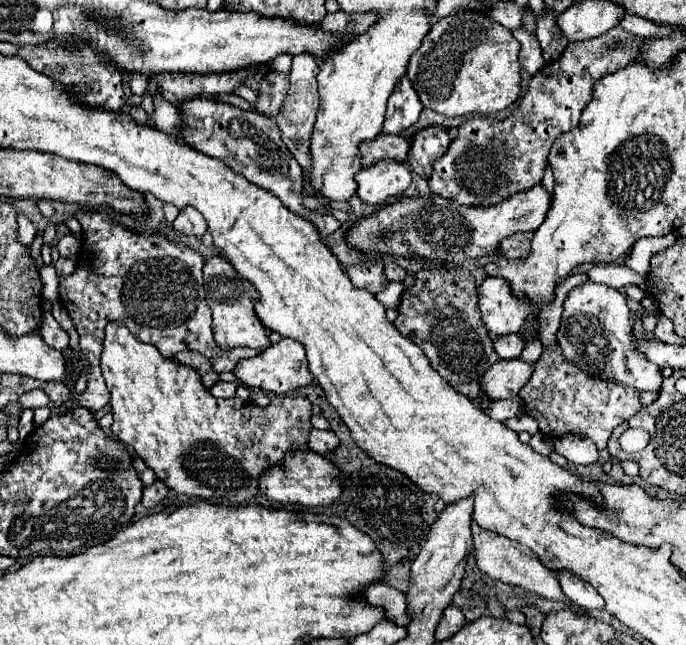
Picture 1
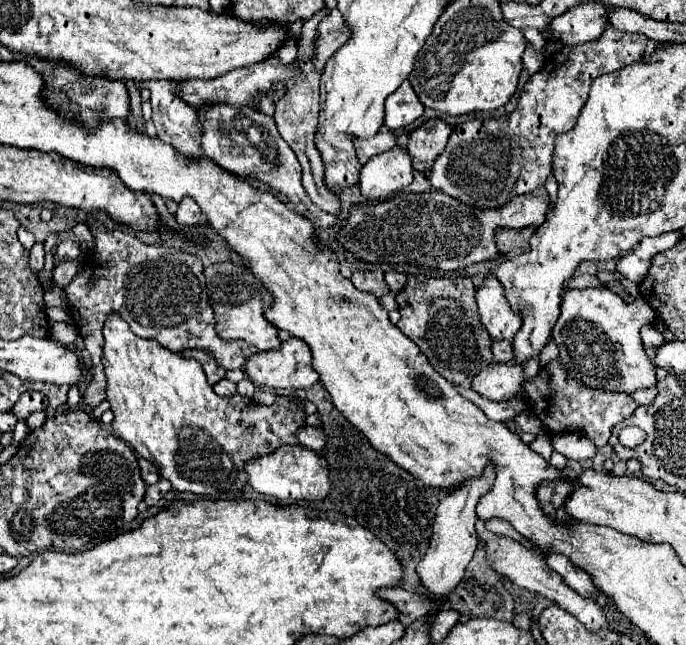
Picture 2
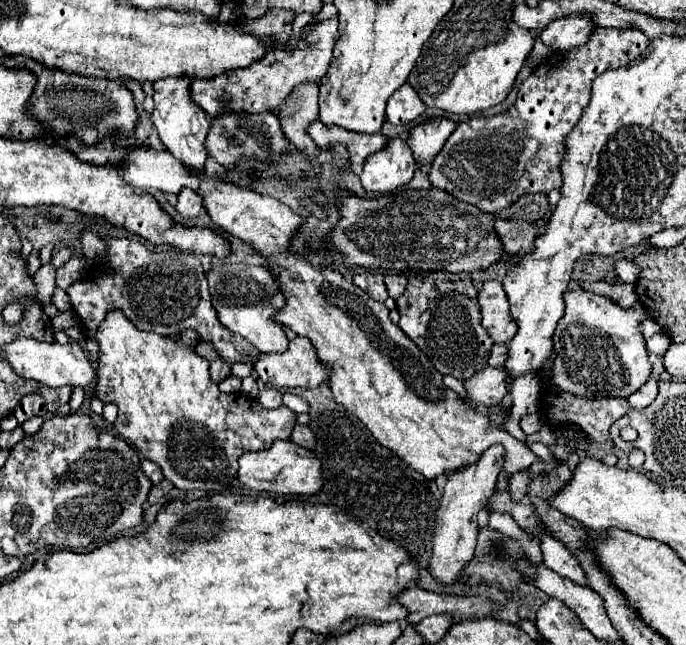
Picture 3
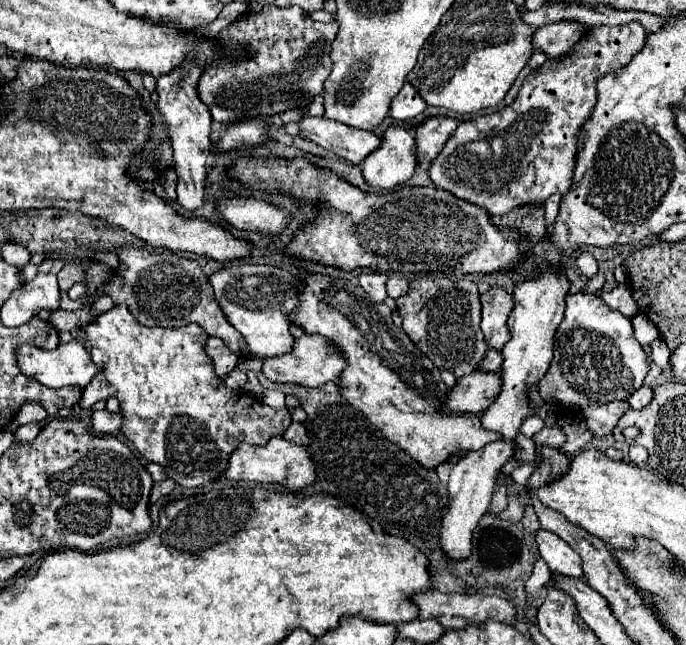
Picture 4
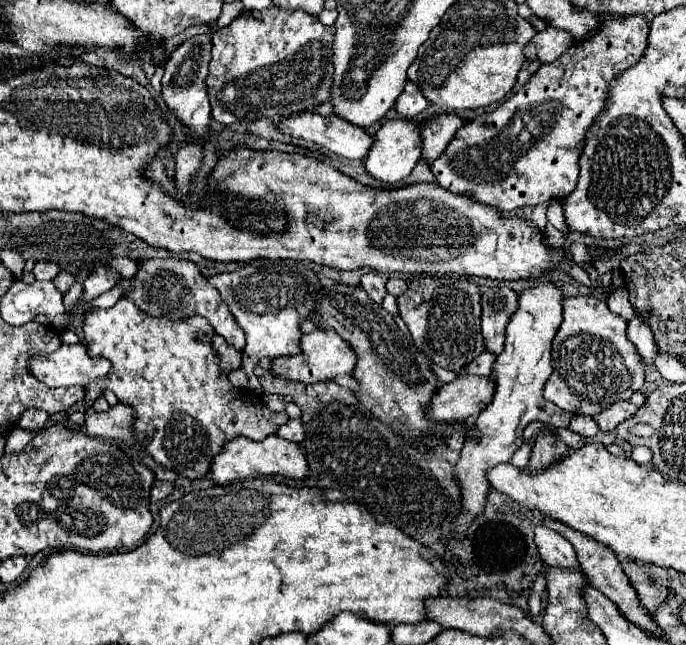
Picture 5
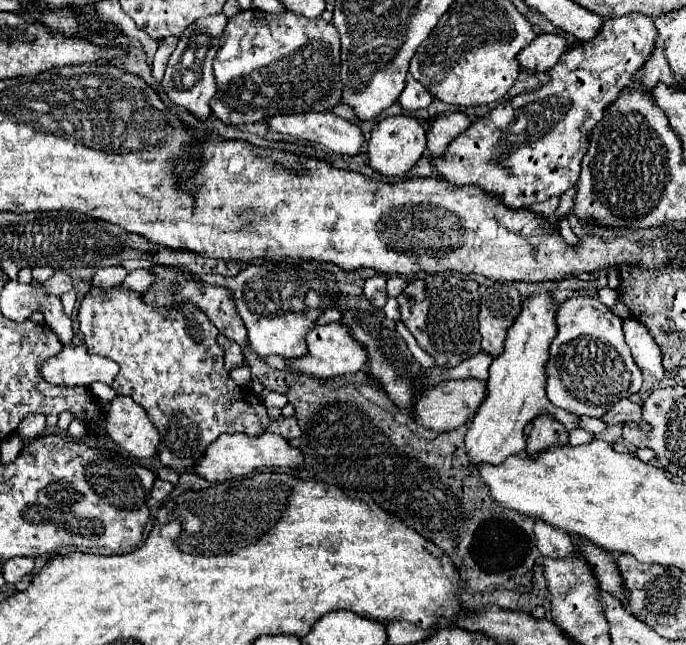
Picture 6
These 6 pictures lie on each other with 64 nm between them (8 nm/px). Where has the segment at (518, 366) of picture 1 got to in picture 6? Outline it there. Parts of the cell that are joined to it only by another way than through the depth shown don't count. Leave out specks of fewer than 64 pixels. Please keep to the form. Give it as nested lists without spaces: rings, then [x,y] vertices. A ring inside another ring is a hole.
[[[468,378],[468,380],[444,380],[440,384],[436,384],[434,388],[426,390],[426,394],[416,400],[416,408],[412,412],[412,420],[418,426],[430,428],[430,430],[448,432],[448,430],[454,430],[454,428],[466,424],[466,420],[472,414],[476,414],[476,410],[480,408],[480,404],[482,404],[484,398],[486,398],[486,382],[480,382],[476,378]]]

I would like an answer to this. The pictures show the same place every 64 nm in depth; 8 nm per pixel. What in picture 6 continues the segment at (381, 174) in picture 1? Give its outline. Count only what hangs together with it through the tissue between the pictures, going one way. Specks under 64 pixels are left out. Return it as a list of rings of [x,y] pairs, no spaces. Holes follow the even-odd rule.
[[[392,116],[380,120],[372,128],[372,136],[368,140],[368,166],[382,176],[402,176],[406,174],[418,158],[424,154],[426,136],[420,122],[412,116]]]

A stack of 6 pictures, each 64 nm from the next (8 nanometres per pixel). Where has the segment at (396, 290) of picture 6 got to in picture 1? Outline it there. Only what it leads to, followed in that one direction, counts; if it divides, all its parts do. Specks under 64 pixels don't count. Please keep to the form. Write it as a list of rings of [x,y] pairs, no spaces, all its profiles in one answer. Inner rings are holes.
[[[390,262],[390,264],[386,264],[386,276],[388,276],[388,280],[390,282],[402,282],[404,280],[404,276],[406,276],[406,270],[404,268],[400,268],[398,264],[394,264],[394,262]]]

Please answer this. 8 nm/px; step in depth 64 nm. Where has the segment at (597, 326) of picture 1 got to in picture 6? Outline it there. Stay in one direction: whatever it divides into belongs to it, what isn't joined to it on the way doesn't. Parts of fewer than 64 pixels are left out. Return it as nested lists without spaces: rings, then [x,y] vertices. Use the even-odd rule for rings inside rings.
[[[570,298],[566,300],[558,310],[558,336],[550,344],[550,360],[546,366],[548,382],[546,382],[546,396],[548,400],[564,408],[576,416],[594,416],[600,418],[604,412],[608,412],[618,400],[630,398],[634,392],[640,392],[642,388],[642,370],[636,366],[630,348],[624,340],[622,332],[622,318],[614,316],[608,306],[604,306],[596,298]]]

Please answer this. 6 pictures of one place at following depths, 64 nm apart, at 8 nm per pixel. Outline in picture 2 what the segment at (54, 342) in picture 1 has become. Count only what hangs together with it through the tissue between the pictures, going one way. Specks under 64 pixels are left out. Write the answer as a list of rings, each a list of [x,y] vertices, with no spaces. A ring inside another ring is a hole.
[[[52,322],[50,326],[50,334],[48,334],[52,340],[56,340],[58,344],[64,344],[64,346],[72,346],[74,340],[78,338],[78,330],[76,326],[70,326],[70,324],[62,324],[62,322]]]

